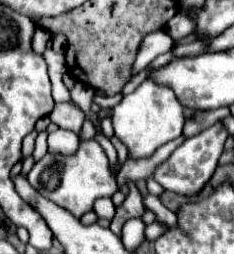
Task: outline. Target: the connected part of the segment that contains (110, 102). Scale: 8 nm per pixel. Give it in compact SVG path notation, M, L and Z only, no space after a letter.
M117 94L116 96L100 96L94 95L93 102L98 104L102 108L111 110L122 100L122 94Z

